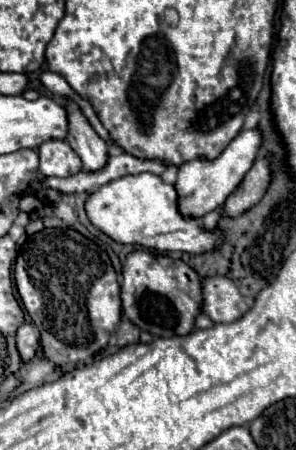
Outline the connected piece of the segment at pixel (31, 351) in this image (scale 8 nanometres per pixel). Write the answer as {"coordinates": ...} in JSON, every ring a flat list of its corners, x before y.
{"coordinates":[[24,322,18,326,16,332,16,346,18,352,22,356,22,360,30,360,36,356,36,352,40,350,40,342,38,342,38,332,30,322]]}

